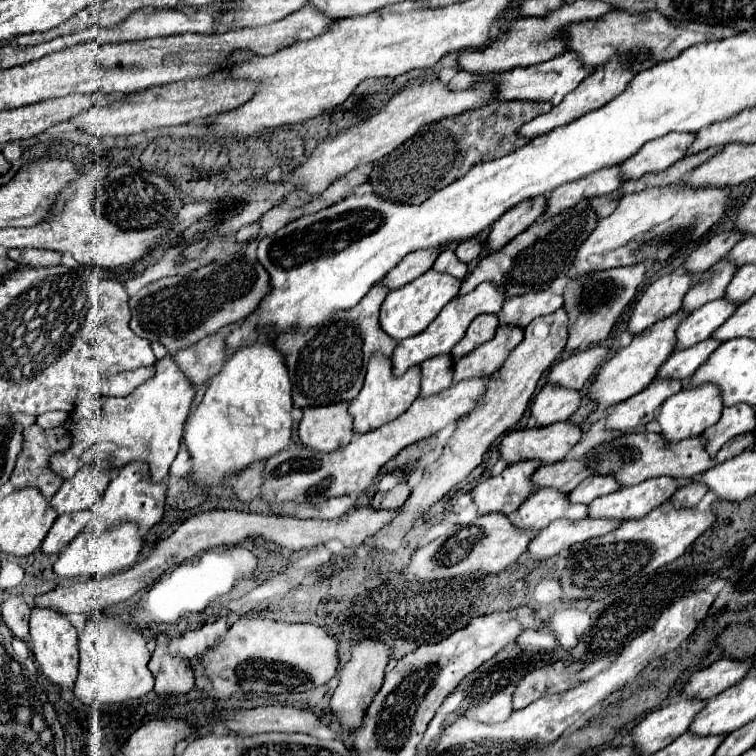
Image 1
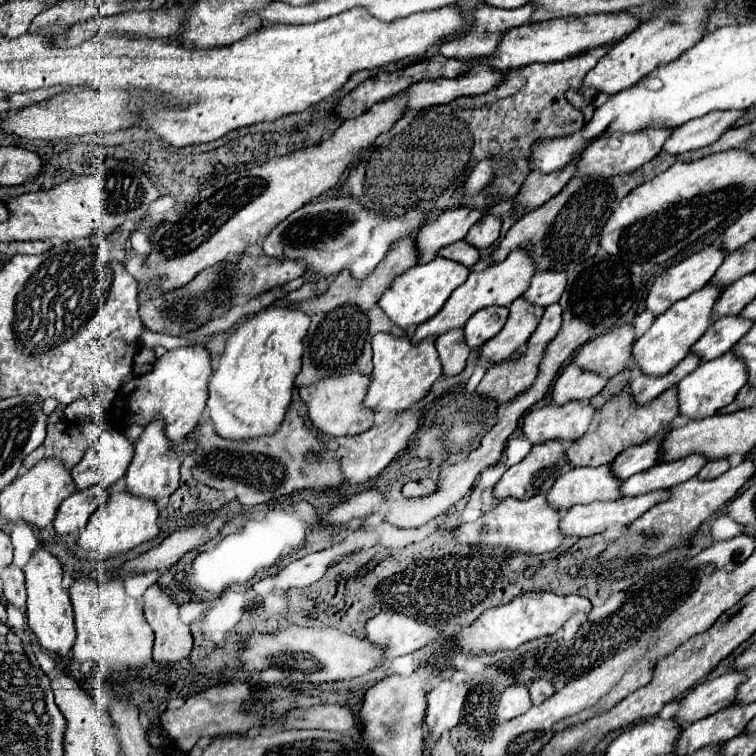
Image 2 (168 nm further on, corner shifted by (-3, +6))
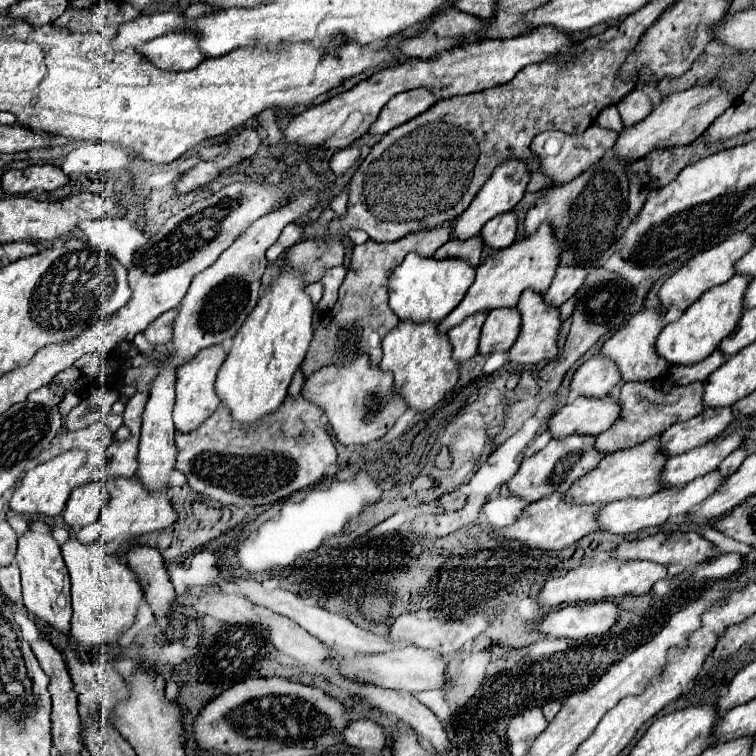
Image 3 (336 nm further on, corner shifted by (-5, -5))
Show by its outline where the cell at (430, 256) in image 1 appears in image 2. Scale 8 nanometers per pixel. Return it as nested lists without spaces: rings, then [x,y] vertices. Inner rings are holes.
[[[456,207],[456,209],[444,211],[442,215],[438,215],[438,219],[426,223],[416,237],[420,263],[434,259],[440,247],[446,247],[450,243],[456,243],[456,241],[464,239],[468,229],[482,215],[484,215],[484,211],[480,211],[480,209]]]

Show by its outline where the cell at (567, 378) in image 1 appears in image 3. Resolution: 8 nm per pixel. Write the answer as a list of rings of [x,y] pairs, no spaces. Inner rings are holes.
[[[640,310],[638,314],[634,314],[626,326],[622,326],[612,338],[608,338],[600,350],[600,356],[612,360],[616,364],[616,368],[622,374],[622,382],[648,382],[648,380],[656,380],[660,376],[664,376],[668,372],[668,366],[664,364],[664,360],[660,360],[660,356],[656,356],[654,352],[654,342],[662,330],[662,314],[658,314],[656,310]]]

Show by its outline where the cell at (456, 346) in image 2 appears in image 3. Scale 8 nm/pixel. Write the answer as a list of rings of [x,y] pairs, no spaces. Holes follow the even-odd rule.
[[[478,312],[476,316],[470,316],[468,320],[464,320],[462,324],[458,324],[456,328],[452,328],[448,332],[448,338],[450,338],[450,344],[452,344],[452,358],[458,364],[476,356],[478,336],[480,336],[480,328],[486,320],[486,314],[488,312]]]

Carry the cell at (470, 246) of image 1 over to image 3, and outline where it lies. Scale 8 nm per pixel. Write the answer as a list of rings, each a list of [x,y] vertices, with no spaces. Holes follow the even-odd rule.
[[[506,212],[506,214],[500,214],[500,216],[492,218],[482,228],[480,238],[486,246],[490,246],[494,250],[500,250],[500,248],[506,248],[514,242],[516,230],[518,230],[518,222],[516,222],[514,212]]]

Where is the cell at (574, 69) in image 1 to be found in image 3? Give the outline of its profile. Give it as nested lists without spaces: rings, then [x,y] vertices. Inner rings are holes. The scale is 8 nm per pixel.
[[[416,88],[402,94],[396,94],[386,108],[382,108],[376,124],[372,124],[370,134],[388,134],[392,128],[402,126],[410,122],[412,118],[426,112],[430,106],[434,106],[438,98],[428,88]]]

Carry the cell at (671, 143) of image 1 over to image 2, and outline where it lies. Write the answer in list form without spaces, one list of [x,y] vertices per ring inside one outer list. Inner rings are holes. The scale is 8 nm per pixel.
[[[708,113],[706,117],[688,121],[686,125],[674,129],[672,137],[664,143],[662,149],[666,153],[678,155],[712,145],[720,139],[722,133],[730,129],[730,125],[734,125],[734,121],[738,121],[738,117],[742,117],[742,113]]]

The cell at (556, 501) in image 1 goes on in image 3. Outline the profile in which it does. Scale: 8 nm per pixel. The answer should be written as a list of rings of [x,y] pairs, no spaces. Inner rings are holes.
[[[660,436],[654,440],[648,440],[640,446],[634,446],[630,450],[620,450],[614,454],[608,454],[600,460],[600,464],[576,480],[572,488],[566,492],[566,500],[572,504],[594,504],[594,506],[604,506],[614,500],[624,500],[624,498],[646,498],[656,492],[656,476],[660,476],[660,468],[664,468],[666,460],[660,456],[660,450],[656,448],[660,444]]]

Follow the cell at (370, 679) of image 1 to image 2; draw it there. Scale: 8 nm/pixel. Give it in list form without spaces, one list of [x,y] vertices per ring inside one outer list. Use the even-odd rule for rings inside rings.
[[[382,611],[366,623],[366,635],[372,643],[386,647],[388,661],[426,647],[440,637],[438,629],[418,623],[398,611]]]

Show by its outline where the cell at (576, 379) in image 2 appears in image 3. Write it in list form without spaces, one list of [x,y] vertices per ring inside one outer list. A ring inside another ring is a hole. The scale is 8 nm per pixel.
[[[592,356],[586,360],[572,376],[570,392],[576,396],[590,396],[600,398],[608,396],[608,392],[620,382],[620,372],[616,372],[616,366],[610,360],[604,360],[602,356]]]

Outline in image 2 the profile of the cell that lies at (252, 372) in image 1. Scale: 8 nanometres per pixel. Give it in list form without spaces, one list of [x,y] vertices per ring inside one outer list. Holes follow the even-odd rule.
[[[270,305],[238,325],[210,379],[208,409],[216,433],[228,439],[248,439],[274,433],[292,401],[294,379],[302,365],[302,337],[310,317],[294,305]]]

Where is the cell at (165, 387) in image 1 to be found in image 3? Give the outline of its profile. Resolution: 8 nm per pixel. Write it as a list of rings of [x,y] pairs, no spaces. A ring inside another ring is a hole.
[[[208,346],[208,348],[200,350],[190,362],[176,368],[176,401],[172,418],[178,432],[192,432],[218,408],[220,400],[214,392],[214,380],[216,380],[216,374],[220,370],[220,364],[224,362],[224,356],[226,354],[224,354],[222,346]]]

